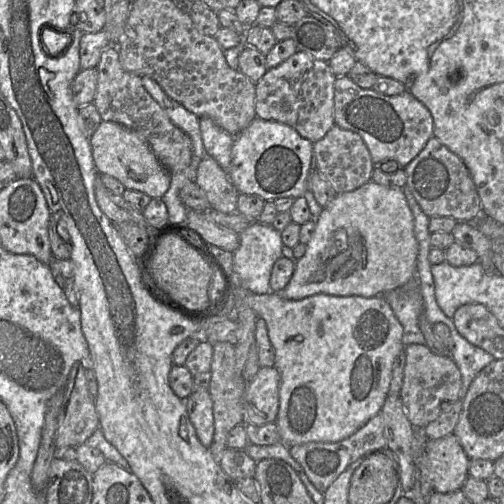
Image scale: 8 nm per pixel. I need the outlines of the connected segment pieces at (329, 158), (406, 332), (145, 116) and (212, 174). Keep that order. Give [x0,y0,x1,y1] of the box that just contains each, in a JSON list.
[[313,124,375,194],[383,278,425,344],[93,45,192,174],[195,156,239,214]]

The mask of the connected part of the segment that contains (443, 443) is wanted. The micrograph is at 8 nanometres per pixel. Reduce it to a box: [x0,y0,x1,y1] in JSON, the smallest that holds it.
[425,434,470,493]

